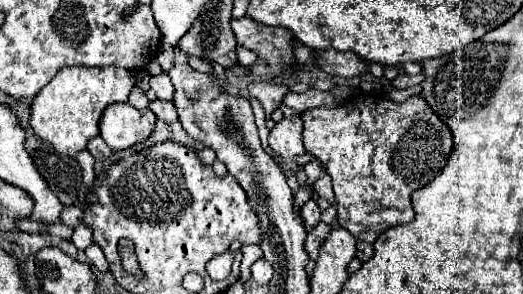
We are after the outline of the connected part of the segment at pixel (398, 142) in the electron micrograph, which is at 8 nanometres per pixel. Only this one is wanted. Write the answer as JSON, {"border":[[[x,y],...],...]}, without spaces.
{"border":[[[364,94],[336,108],[320,106],[306,110],[302,114],[302,120],[304,120],[304,148],[316,160],[320,160],[326,172],[332,176],[332,186],[338,202],[338,222],[342,228],[354,234],[358,242],[356,256],[362,262],[366,262],[372,258],[374,242],[384,230],[396,224],[410,222],[414,218],[410,194],[416,188],[432,182],[446,166],[452,152],[452,130],[432,112],[426,100],[420,96],[412,96],[406,102],[396,104],[388,98],[374,98],[370,94]]]}

